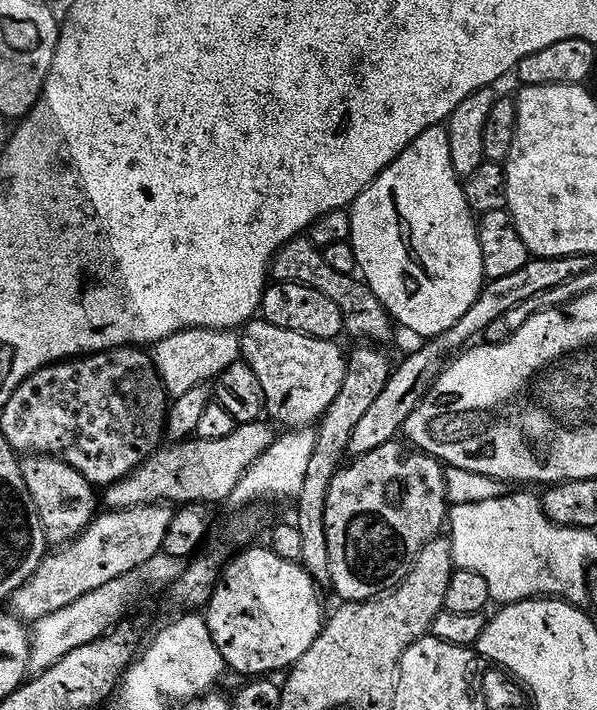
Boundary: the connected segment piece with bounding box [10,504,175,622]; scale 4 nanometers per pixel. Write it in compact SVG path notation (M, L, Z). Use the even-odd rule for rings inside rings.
M164 504L112 510L106 514L96 515L90 526L61 550L45 555L38 570L12 593L11 615L21 622L46 618L150 560L161 553L175 516L173 509Z

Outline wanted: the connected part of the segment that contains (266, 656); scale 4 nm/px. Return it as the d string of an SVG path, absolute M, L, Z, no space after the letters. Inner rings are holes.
M267 547L251 548L245 556L237 555L227 565L222 583L213 591L207 605L206 619L214 642L233 673L248 676L244 678L268 678L273 675L271 672L287 673L310 650L325 628L326 612L320 605L317 581L303 563L282 558Z

